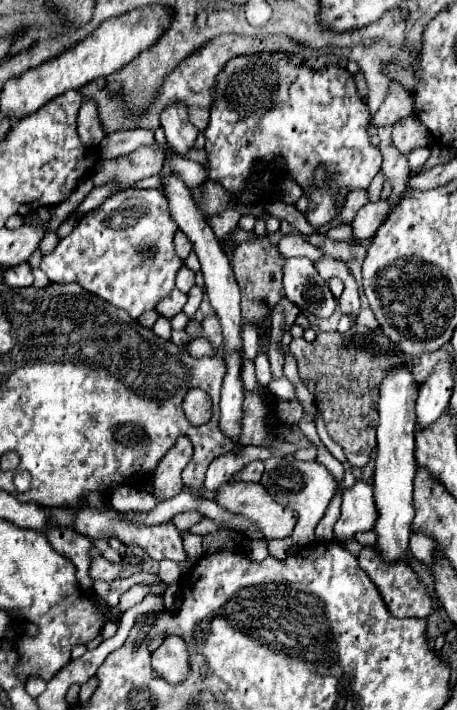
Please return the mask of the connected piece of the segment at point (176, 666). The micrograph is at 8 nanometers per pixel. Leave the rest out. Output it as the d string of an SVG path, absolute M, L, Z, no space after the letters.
M168 636L160 650L152 654L152 668L158 670L170 684L178 684L188 676L188 650L180 636Z

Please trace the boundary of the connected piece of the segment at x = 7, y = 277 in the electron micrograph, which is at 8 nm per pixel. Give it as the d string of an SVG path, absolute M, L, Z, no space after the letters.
M20 264L16 268L6 268L4 270L4 282L8 286L14 288L22 288L22 286L32 286L32 272L30 272L30 264Z

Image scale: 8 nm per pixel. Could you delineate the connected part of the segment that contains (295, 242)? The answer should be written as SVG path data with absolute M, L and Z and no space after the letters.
M290 234L290 236L284 236L278 244L280 252L286 256L286 258L292 258L292 256L306 256L310 260L318 260L324 252L320 248L314 248L312 244L308 244L300 234Z

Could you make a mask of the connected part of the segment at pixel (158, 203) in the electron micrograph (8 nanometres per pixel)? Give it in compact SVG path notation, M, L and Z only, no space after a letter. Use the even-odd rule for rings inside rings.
M122 190L114 196L110 196L100 208L88 212L82 222L74 228L74 232L60 240L56 250L42 258L40 268L48 274L50 282L56 284L68 284L78 282L84 290L108 300L110 304L116 304L118 308L124 308L130 316L138 318L146 310L154 310L156 302L162 300L166 294L174 288L174 278L184 260L174 252L174 234L178 232L176 222L172 220L168 212L168 200L164 200L164 194L160 190ZM140 244L148 244L152 250L152 256L140 254Z

